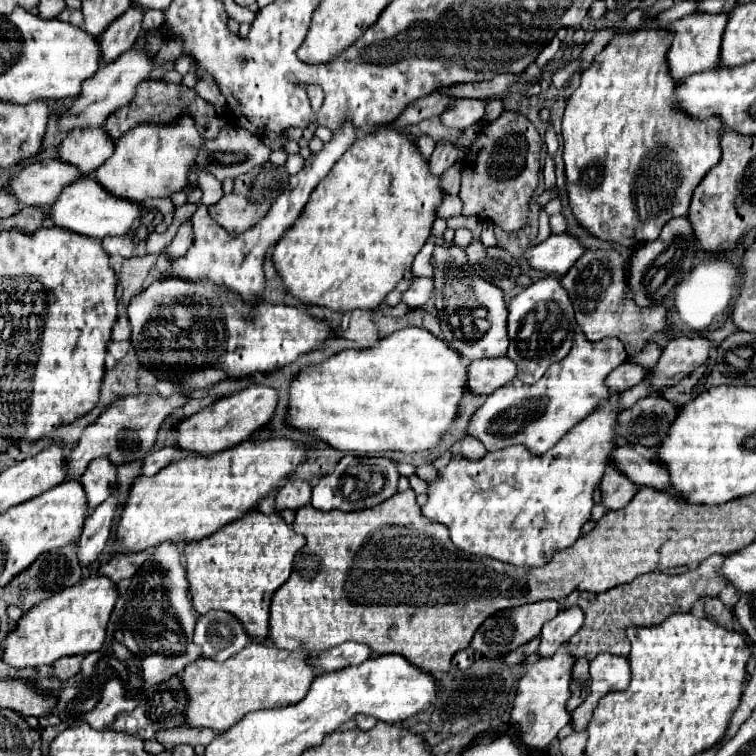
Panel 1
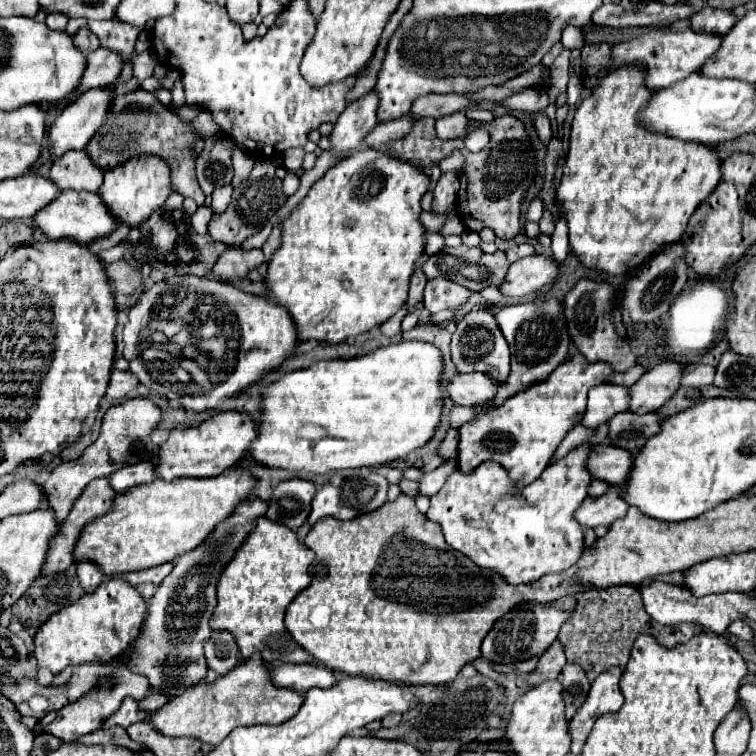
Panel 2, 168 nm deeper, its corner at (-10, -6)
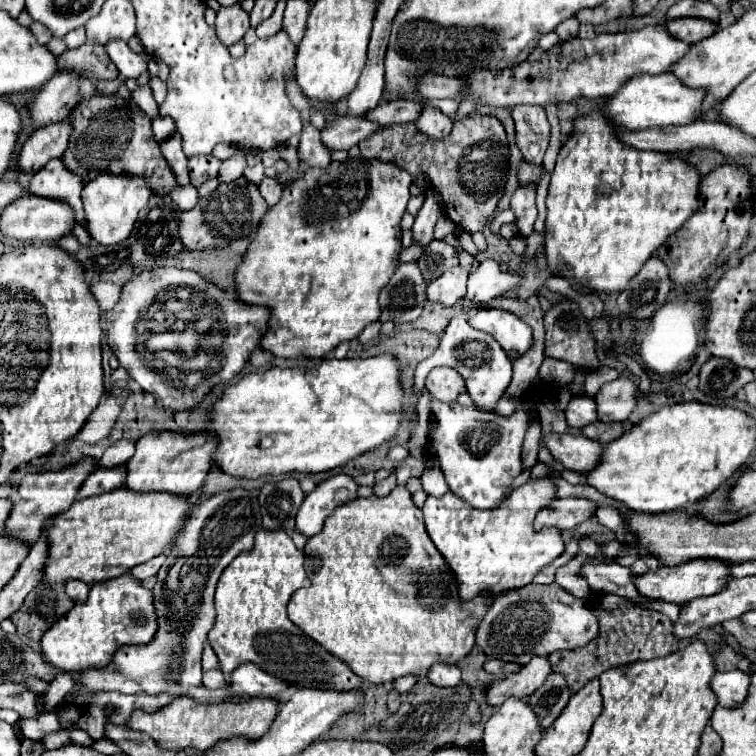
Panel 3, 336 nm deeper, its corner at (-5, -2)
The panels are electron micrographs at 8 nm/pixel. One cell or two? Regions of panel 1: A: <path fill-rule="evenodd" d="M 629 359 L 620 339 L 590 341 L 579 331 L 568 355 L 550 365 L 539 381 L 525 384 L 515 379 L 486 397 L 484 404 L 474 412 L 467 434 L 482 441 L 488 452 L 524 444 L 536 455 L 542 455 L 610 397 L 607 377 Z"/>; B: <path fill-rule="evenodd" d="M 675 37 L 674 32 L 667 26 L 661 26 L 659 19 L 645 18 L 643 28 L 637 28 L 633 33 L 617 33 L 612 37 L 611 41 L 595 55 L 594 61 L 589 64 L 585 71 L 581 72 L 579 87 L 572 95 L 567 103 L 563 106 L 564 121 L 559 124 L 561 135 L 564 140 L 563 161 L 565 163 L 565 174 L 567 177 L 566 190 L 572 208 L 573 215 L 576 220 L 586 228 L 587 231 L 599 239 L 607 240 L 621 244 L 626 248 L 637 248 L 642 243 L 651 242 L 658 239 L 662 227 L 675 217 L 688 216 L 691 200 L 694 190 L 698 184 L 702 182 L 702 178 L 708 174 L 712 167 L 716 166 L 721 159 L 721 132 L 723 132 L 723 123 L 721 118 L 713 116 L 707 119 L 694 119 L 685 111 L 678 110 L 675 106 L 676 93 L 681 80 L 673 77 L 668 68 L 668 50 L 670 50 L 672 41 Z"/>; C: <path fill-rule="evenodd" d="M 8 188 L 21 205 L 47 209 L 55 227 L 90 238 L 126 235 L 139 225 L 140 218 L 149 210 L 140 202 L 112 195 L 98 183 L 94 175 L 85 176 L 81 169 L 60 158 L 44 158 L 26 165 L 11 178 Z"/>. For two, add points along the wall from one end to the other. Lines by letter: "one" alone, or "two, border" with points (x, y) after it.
A: one
B: one
C: two, border (84, 176), (69, 184), (48, 209)

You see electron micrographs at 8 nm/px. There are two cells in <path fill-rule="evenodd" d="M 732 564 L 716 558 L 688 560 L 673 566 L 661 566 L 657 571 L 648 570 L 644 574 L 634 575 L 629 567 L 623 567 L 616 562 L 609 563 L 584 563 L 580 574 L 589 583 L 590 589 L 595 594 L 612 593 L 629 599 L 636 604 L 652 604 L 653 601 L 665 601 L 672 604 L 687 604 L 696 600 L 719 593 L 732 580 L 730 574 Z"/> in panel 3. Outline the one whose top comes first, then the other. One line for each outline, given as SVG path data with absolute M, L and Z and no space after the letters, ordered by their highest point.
M716 558L688 560L673 566L661 566L657 571L648 570L644 574L635 575L634 583L639 593L653 601L665 601L672 604L687 604L696 600L719 593L732 580L730 574L732 564Z
M616 562L584 563L580 574L589 583L595 594L612 593L629 599L636 604L652 604L653 600L644 597L636 588L634 574L629 567L623 567Z

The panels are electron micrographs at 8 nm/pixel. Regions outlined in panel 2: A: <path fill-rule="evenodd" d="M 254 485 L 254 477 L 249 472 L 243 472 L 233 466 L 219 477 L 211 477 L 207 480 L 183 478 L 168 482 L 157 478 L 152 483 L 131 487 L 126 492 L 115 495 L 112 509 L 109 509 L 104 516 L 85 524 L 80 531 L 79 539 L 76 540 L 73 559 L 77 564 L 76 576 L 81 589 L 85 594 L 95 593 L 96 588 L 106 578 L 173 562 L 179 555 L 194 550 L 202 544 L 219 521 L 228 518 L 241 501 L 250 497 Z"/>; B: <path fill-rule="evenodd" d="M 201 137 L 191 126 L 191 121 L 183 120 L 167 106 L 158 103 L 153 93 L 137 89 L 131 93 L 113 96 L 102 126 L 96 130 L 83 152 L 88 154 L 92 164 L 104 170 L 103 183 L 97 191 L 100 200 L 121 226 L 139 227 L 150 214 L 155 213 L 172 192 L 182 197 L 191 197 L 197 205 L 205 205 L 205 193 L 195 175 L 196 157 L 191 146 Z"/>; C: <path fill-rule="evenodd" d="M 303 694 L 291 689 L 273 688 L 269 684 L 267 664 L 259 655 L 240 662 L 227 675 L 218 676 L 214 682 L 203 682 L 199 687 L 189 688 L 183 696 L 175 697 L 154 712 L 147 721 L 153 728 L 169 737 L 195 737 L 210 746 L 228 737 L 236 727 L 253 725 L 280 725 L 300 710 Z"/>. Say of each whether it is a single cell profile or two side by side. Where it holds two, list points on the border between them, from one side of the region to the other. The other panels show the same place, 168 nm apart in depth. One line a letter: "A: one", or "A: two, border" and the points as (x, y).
A: two, border (77, 564), (81, 561), (92, 561), (106, 577)
B: two, border (104, 170), (113, 168), (133, 157), (158, 157), (167, 165), (170, 188), (173, 191)
C: one

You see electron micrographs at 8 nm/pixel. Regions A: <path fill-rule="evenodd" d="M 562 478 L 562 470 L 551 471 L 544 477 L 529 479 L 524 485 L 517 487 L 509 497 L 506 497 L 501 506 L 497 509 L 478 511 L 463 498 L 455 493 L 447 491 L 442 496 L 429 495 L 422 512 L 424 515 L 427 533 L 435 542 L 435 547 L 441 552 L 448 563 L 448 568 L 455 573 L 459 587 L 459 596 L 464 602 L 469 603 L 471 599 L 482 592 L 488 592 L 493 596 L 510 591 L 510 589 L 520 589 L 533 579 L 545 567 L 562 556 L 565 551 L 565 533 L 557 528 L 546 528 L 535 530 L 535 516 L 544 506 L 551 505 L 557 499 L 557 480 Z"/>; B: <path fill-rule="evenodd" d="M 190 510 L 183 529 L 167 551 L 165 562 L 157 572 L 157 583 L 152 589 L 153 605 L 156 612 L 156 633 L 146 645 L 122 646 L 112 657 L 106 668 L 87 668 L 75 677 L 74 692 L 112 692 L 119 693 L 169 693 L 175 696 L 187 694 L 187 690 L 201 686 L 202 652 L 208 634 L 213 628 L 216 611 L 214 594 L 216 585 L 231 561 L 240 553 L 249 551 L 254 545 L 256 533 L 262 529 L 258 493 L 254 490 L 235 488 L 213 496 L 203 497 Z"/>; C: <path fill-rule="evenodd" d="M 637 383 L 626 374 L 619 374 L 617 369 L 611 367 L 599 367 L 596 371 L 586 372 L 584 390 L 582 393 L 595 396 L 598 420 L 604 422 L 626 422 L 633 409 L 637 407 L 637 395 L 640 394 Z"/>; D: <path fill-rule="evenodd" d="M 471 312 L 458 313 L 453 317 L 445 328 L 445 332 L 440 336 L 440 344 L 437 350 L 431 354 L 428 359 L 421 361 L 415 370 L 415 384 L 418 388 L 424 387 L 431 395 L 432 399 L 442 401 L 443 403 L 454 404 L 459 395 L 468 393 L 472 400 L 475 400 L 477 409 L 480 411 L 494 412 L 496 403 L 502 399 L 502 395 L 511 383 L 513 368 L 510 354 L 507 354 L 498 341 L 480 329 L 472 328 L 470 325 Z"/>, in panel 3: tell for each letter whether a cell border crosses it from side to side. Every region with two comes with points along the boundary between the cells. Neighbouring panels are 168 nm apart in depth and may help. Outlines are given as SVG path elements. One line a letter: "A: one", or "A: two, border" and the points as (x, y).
A: one
B: one
C: two, border (621, 375), (607, 381), (595, 395)
D: two, border (423, 386), (426, 375), (435, 366), (443, 365), (452, 367), (463, 378), (468, 392)

